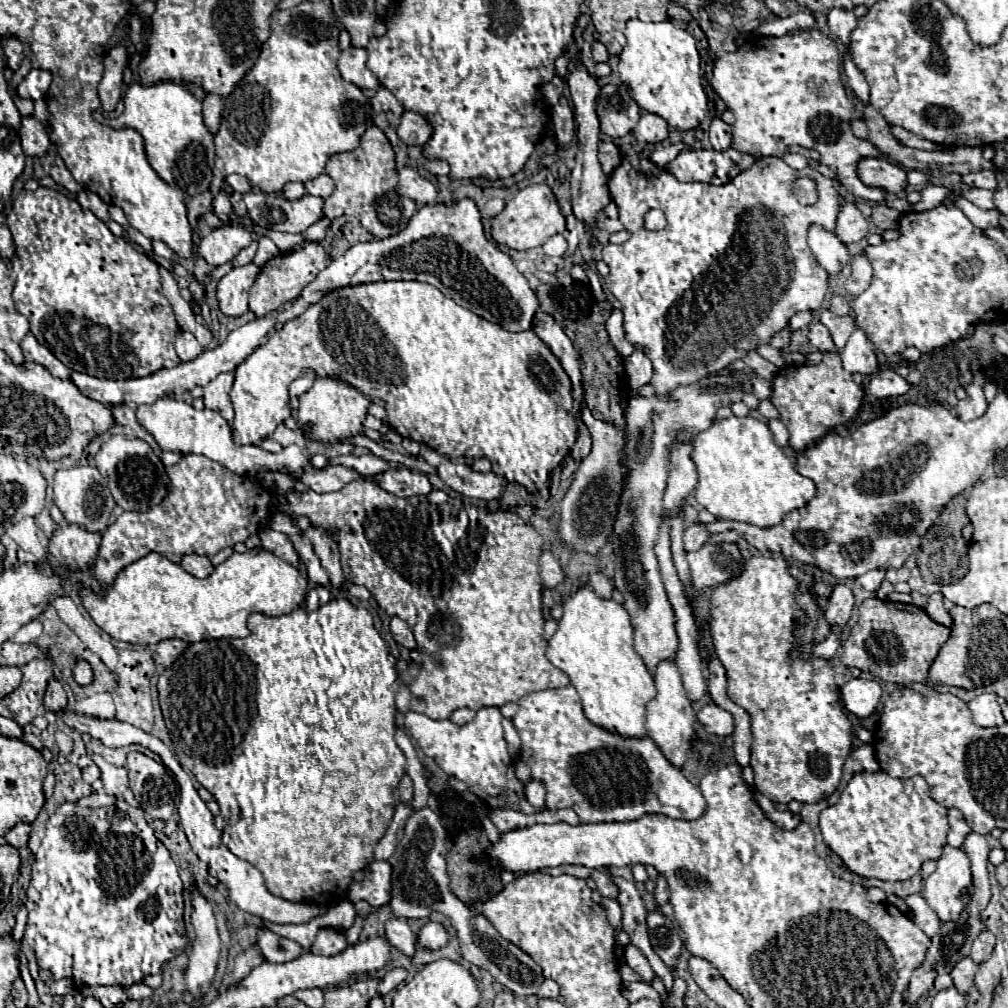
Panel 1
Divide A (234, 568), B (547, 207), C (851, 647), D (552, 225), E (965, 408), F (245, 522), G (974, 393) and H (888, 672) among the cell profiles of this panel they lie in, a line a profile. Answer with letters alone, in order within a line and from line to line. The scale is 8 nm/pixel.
A
B D
C H
E G
F

